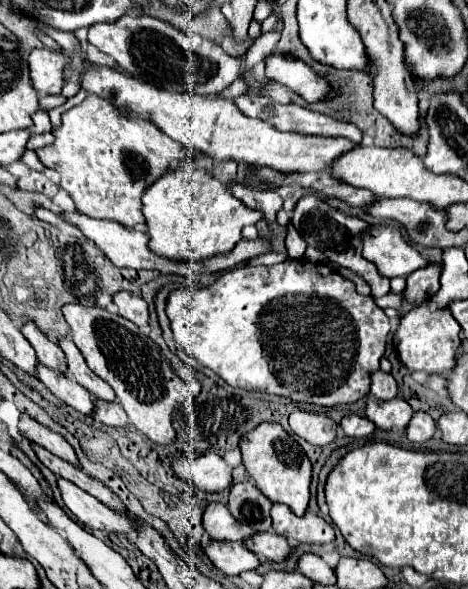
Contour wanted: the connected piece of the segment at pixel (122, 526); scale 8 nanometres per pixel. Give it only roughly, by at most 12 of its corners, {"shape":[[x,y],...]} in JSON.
{"shape":[[58,477],[62,501],[82,525],[124,533],[134,543],[128,517]]}

